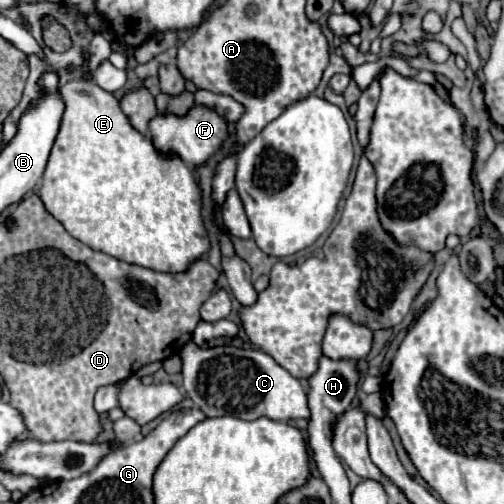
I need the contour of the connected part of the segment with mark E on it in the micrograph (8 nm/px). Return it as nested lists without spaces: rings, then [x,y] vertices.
[[[82,76],[82,78],[76,78],[76,80],[68,82],[66,86],[62,86],[60,94],[64,98],[66,110],[64,110],[64,116],[62,116],[62,124],[60,124],[60,132],[56,136],[54,148],[50,152],[50,160],[46,164],[42,186],[38,188],[38,196],[42,198],[46,210],[58,222],[62,222],[64,228],[74,238],[78,238],[80,242],[88,244],[94,250],[102,250],[102,252],[106,252],[106,254],[110,254],[114,258],[120,258],[124,262],[130,262],[130,264],[138,264],[138,266],[144,266],[144,268],[150,268],[150,270],[156,270],[156,272],[172,272],[172,274],[176,274],[176,272],[186,272],[196,260],[202,260],[208,254],[208,250],[210,250],[210,238],[208,238],[208,232],[206,232],[202,216],[200,216],[200,212],[202,212],[202,190],[196,184],[196,180],[192,176],[192,170],[180,158],[166,158],[160,152],[156,152],[154,146],[152,146],[152,140],[146,138],[146,136],[142,136],[140,132],[136,132],[130,126],[128,118],[120,110],[120,102],[110,92],[102,90],[92,80],[92,76]]]

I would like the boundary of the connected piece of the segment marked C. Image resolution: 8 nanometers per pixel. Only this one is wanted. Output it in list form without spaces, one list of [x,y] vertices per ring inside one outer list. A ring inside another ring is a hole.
[[[192,340],[180,350],[182,358],[182,376],[184,376],[184,388],[188,398],[196,402],[196,406],[206,416],[236,416],[242,420],[256,420],[256,418],[272,418],[272,420],[308,420],[308,396],[302,388],[302,384],[282,366],[278,366],[268,354],[262,350],[244,350],[234,346],[220,346],[220,348],[200,348]]]

